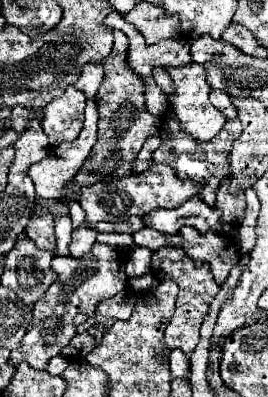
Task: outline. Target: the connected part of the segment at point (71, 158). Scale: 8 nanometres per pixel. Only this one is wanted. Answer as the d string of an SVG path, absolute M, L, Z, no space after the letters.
M87 101L87 107L85 107L85 125L83 125L83 131L81 135L71 141L71 143L61 143L59 147L55 147L43 161L35 163L29 167L29 177L31 181L35 183L35 191L37 191L37 197L41 199L59 199L65 185L75 177L75 173L81 169L81 165L85 163L85 159L89 157L91 153L91 147L95 145L97 141L97 119L99 119L99 113L97 113L97 105L95 101Z

